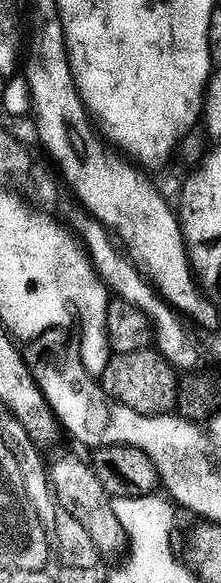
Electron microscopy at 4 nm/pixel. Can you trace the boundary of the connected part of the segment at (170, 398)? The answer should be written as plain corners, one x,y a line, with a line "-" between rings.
152,347
133,354
112,355
102,378
103,389
113,400
138,415
150,417
166,416
177,408
180,382
178,370

